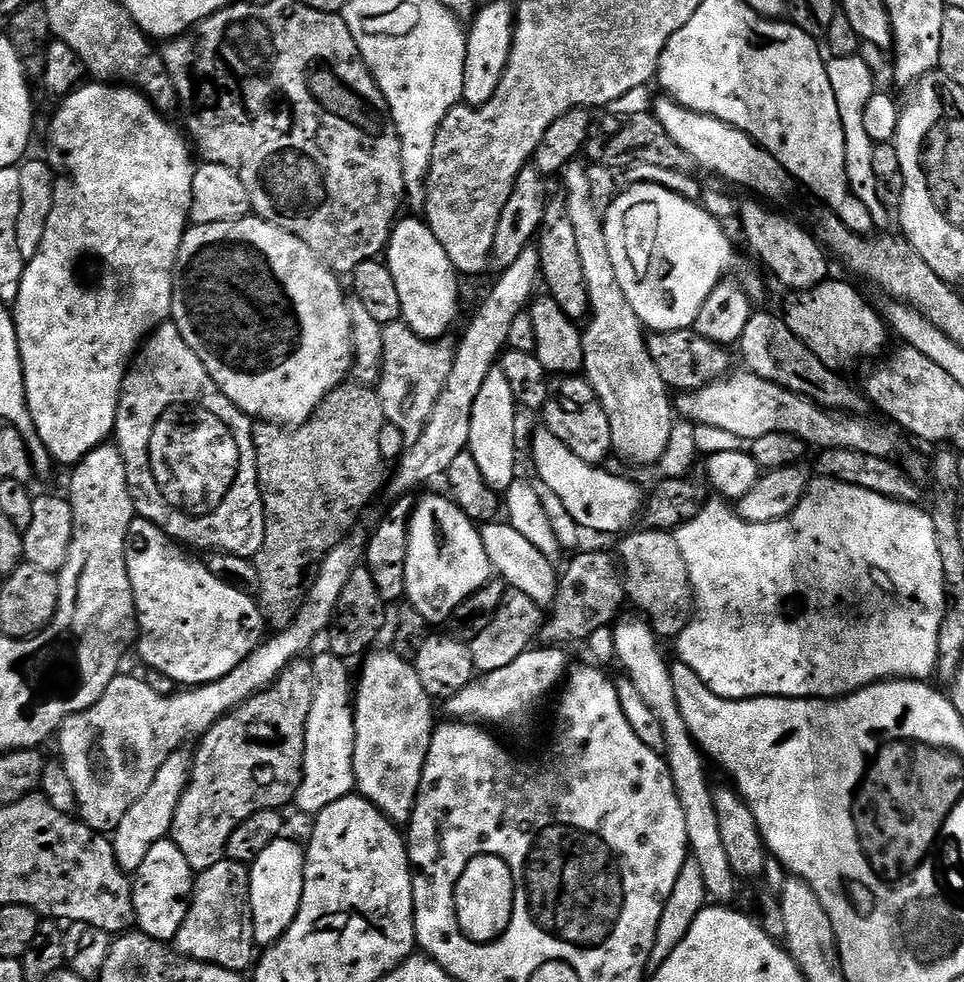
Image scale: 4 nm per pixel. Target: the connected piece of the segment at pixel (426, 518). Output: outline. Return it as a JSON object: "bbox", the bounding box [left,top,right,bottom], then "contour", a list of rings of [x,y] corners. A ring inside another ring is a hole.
{"bbox":[406,496,494,622],"contour":[[[444,496],[417,499],[412,510],[412,521],[408,523],[406,600],[429,622],[447,621],[461,602],[473,596],[494,576],[494,561],[486,554],[479,531],[464,532],[466,517],[463,510],[450,506],[449,497]]]}

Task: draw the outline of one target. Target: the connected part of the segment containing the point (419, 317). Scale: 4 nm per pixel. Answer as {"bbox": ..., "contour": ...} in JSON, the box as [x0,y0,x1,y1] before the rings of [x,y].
{"bbox":[386,218,460,341],"contour":[[[412,218],[416,220],[401,219],[399,223],[392,229],[392,236],[388,240],[388,247],[386,249],[386,263],[390,274],[394,274],[394,282],[398,286],[398,295],[402,297],[402,320],[410,326],[410,330],[414,330],[414,334],[418,334],[424,340],[437,341],[443,340],[449,335],[448,331],[452,328],[452,323],[456,320],[456,315],[460,312],[460,280],[456,268],[450,262],[450,257],[446,255],[446,250],[442,250],[442,242],[438,242],[438,238],[434,238],[434,234],[428,229],[427,223],[420,218]]]}

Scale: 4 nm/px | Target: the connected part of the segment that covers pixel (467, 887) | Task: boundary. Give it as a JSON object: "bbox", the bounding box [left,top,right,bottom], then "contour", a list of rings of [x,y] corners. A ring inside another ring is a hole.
{"bbox":[452,852,516,948],"contour":[[[484,852],[490,858],[478,858],[470,870],[472,878],[466,882],[454,884],[454,900],[452,906],[456,916],[462,920],[466,934],[478,936],[462,936],[460,940],[468,940],[468,944],[476,944],[476,948],[492,948],[492,944],[500,944],[504,940],[504,926],[507,920],[516,920],[516,874],[512,873],[512,864],[504,864],[498,854]]]}

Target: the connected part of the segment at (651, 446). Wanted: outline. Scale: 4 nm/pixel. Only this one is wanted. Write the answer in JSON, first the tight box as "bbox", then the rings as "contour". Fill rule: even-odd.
{"bbox":[562,158,674,466],"contour":[[[580,158],[571,160],[564,167],[562,179],[562,195],[570,210],[574,239],[578,241],[578,259],[582,262],[582,274],[586,274],[590,309],[582,332],[582,372],[606,410],[613,453],[632,464],[656,466],[669,443],[674,423],[674,400],[662,374],[658,374],[658,366],[654,366],[654,358],[650,358],[646,329],[638,314],[634,314],[634,306],[630,306],[626,294],[622,294],[622,285],[610,258],[610,246],[606,246],[604,218],[594,206],[594,198],[590,198],[588,164]]]}

